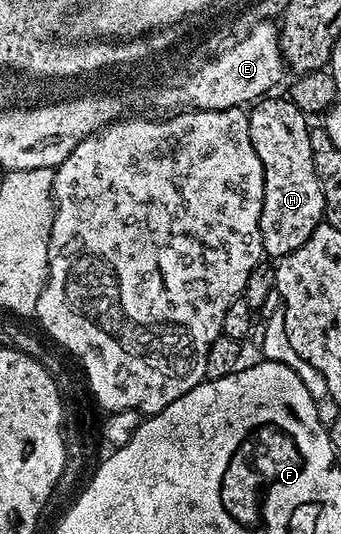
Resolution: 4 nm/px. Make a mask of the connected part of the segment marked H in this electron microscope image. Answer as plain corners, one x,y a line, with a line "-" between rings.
289,98
271,99
260,99
250,109
247,121
249,138
253,138
253,150
257,150
257,158
261,158
263,167
263,205
259,223
263,251
268,257
282,258
293,254
297,246
309,242
309,234
324,223
325,198
313,166
308,117

